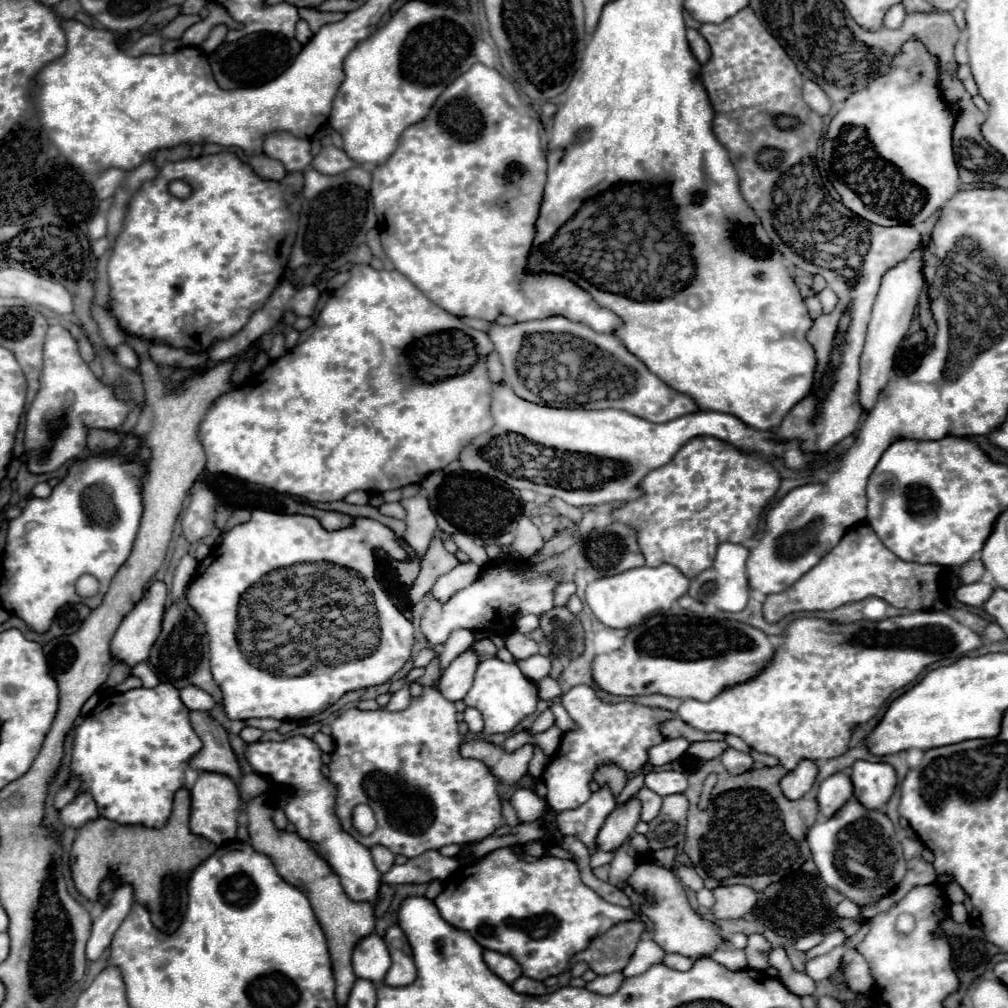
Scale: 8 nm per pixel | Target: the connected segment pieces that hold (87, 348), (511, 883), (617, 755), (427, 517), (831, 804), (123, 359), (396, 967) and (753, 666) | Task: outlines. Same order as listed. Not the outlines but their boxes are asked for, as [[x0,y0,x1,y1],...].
[[71,326,95,362],[435,848,639,980],[541,684,673,812],[401,494,437,558],[817,772,853,818],[115,342,139,368],[383,926,417,986],[593,614,773,702]]

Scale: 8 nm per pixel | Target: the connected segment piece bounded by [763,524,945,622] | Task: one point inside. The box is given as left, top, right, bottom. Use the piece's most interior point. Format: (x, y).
(859, 566)

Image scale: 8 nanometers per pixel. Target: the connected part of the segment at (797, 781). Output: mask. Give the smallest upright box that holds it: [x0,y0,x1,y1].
[781,760,817,800]

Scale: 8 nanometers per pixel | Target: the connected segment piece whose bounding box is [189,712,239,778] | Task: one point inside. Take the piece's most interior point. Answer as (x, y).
(216, 755)

